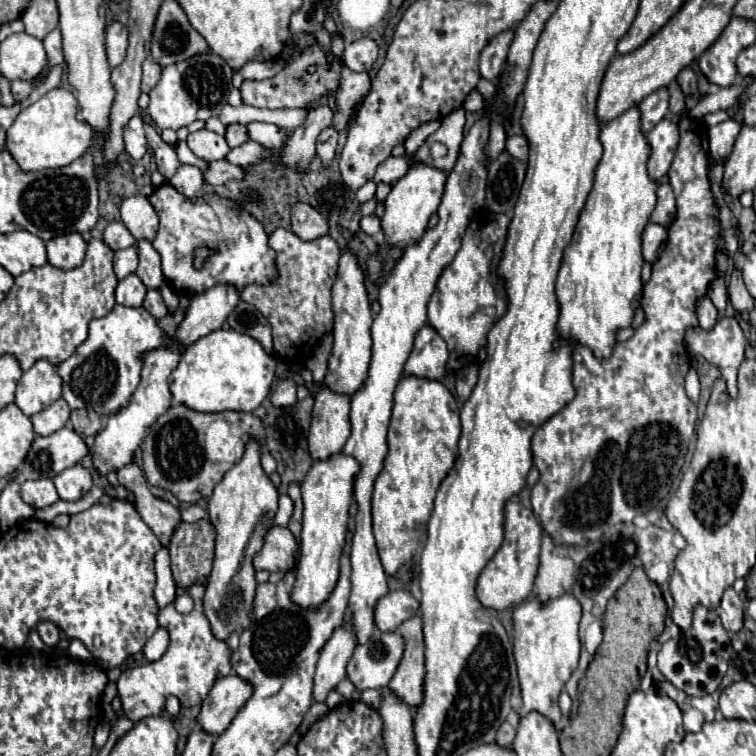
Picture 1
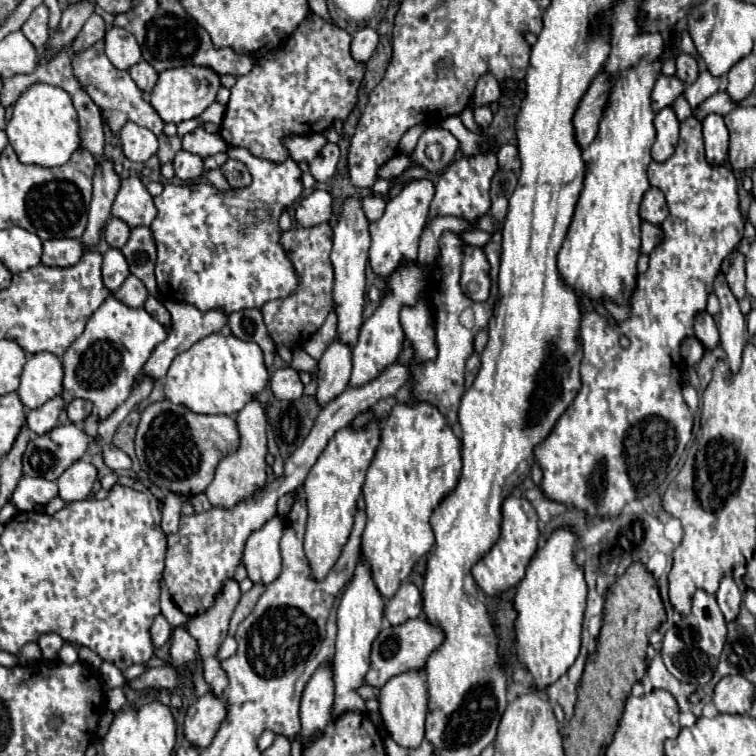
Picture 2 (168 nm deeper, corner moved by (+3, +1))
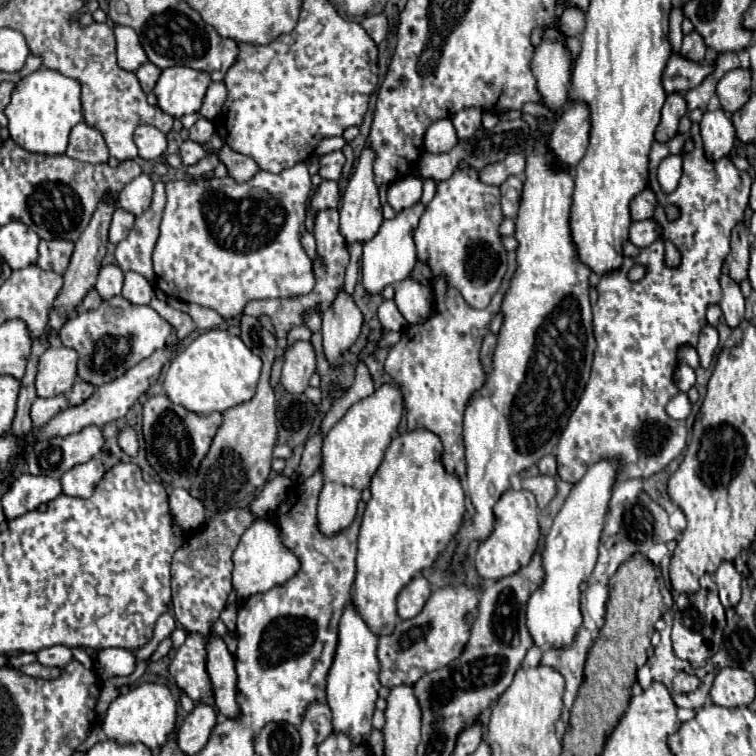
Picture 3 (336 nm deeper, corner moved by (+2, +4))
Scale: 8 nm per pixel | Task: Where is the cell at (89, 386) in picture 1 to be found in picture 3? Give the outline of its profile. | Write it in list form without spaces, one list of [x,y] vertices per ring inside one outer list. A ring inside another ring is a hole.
[[[121,296],[103,300],[97,310],[77,314],[59,330],[63,346],[79,354],[77,380],[89,382],[95,388],[123,376],[129,368],[145,360],[153,350],[163,348],[171,336],[171,326],[151,306],[135,306]]]

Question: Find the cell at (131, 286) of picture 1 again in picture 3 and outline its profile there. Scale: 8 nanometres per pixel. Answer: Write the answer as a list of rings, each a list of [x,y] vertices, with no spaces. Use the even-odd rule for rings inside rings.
[[[125,272],[125,282],[123,282],[123,294],[125,300],[133,304],[149,304],[151,298],[155,296],[153,284],[147,282],[141,274],[137,272]]]

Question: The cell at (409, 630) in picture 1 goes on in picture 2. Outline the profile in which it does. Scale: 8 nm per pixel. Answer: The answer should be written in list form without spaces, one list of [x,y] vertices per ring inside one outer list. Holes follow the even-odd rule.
[[[408,671],[392,677],[380,691],[380,715],[388,735],[406,749],[420,747],[424,739],[424,721],[428,713],[428,689],[422,673]]]

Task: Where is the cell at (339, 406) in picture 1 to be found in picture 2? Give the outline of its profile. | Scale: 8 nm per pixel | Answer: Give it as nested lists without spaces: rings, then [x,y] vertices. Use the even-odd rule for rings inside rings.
[[[336,337],[320,357],[318,367],[320,371],[316,399],[324,407],[328,401],[336,399],[348,387],[352,371],[352,347]]]

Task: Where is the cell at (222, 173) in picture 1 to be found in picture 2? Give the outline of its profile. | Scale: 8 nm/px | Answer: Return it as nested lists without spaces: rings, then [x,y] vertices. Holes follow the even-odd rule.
[[[228,159],[220,169],[222,169],[224,177],[228,179],[230,187],[234,187],[234,189],[242,189],[242,187],[248,187],[252,183],[248,167],[238,159]]]

